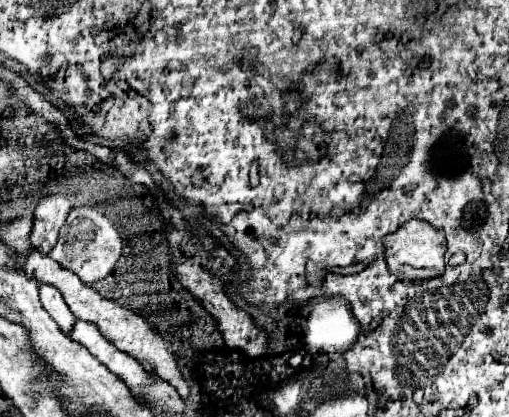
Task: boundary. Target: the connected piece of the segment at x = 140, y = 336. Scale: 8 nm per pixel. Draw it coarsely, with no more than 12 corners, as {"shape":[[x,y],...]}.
{"shape":[[32,248],[22,272],[58,288],[76,318],[148,372],[190,390],[166,342],[142,316],[102,298]]}

